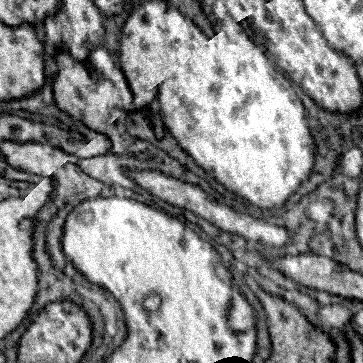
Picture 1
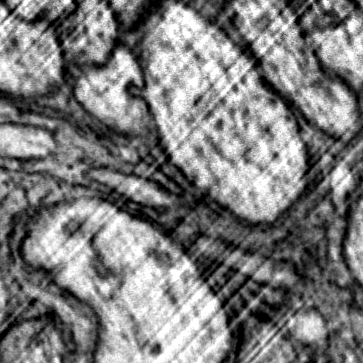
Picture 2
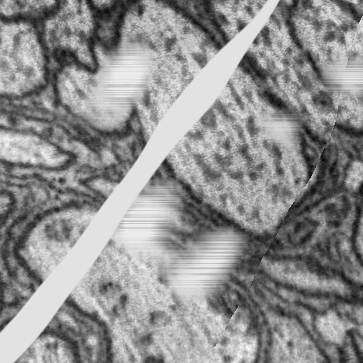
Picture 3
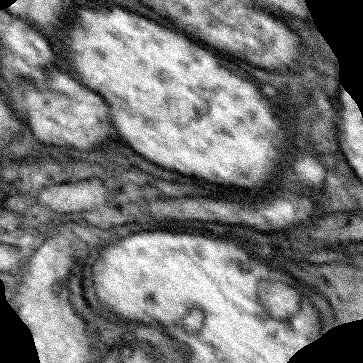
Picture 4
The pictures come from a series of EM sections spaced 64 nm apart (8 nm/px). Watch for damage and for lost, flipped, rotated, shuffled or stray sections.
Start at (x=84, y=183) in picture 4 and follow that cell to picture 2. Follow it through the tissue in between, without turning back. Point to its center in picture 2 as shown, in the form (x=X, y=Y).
(x=9, y=141)

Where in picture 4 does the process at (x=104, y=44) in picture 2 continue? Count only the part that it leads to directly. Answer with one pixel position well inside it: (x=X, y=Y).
(x=26, y=53)

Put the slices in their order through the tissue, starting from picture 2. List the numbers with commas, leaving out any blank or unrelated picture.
2, 3, 1, 4

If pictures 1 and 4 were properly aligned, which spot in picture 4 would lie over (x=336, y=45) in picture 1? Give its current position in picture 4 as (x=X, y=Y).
(x=265, y=11)

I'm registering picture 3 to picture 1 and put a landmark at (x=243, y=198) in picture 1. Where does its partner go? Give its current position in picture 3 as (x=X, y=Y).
(x=236, y=224)

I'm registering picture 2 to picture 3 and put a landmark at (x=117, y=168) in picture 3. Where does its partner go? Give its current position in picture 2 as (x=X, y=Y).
(x=130, y=164)

